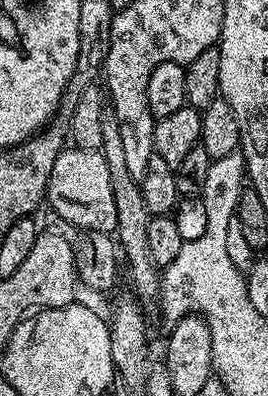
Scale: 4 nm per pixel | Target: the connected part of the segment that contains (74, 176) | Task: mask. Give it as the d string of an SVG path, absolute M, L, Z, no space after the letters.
M67 146L52 165L46 186L45 202L66 223L78 227L79 232L117 232L116 201L112 201L112 180L108 178L108 164L101 151Z

